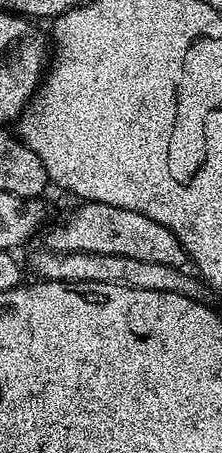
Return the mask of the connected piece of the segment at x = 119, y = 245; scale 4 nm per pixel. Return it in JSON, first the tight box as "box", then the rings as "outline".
{"box":[43,202,190,269],"outline":[[[81,202],[61,223],[49,226],[43,232],[43,246],[49,251],[62,253],[110,253],[121,257],[132,257],[151,264],[174,266],[184,269],[190,260],[184,247],[166,229],[166,225],[158,225],[158,221],[150,221],[150,217],[142,217],[142,213],[134,213],[134,209],[118,209],[105,203]]]}

